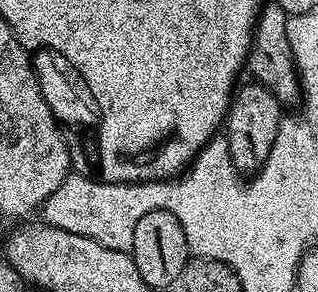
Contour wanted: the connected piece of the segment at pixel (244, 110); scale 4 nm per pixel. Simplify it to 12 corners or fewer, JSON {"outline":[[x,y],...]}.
{"outline":[[239,85],[224,137],[239,174],[268,160],[284,106],[266,86]]}

